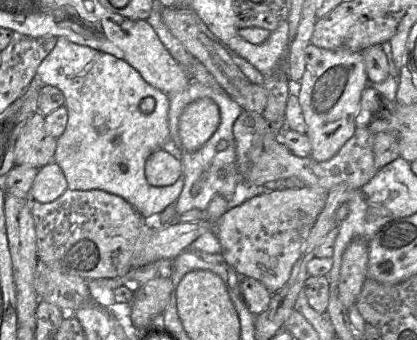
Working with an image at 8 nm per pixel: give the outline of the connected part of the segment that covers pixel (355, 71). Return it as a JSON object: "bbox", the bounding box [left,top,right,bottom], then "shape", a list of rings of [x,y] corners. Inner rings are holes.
{"bbox":[298,44,368,162],"shape":[[[309,44],[305,49],[306,67],[300,80],[298,100],[307,125],[314,160],[323,162],[334,157],[353,136],[360,100],[368,86],[368,76],[361,52],[326,50]]]}

